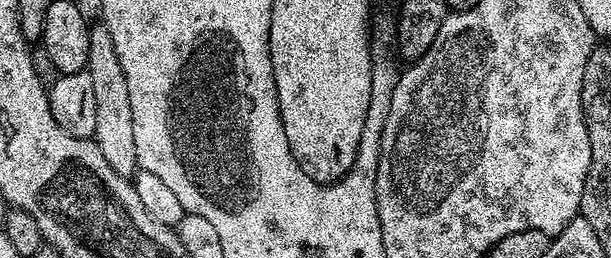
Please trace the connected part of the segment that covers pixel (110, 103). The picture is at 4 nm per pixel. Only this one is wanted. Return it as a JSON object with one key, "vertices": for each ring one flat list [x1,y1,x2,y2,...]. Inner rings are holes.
{"vertices":[[93,25,90,29,90,52,86,67,94,88,96,105,92,138,98,144,102,156,106,156,106,164,110,164,114,172,131,179,138,169,138,148,134,148,134,112,130,112,130,88,126,88,126,76,114,48,114,36,110,36,107,25,99,25]]}

